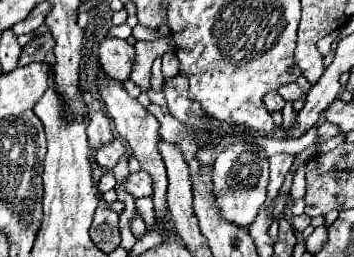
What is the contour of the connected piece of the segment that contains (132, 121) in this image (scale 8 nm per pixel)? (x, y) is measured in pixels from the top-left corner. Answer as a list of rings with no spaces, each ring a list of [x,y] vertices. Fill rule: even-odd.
[[[98,70],[96,80],[98,80],[98,90],[102,94],[102,100],[106,102],[106,110],[108,110],[108,116],[112,118],[112,124],[114,124],[116,132],[120,134],[122,140],[126,140],[126,144],[132,150],[132,156],[138,158],[138,162],[142,164],[142,170],[146,170],[152,176],[152,182],[154,182],[154,196],[152,196],[154,198],[154,212],[156,212],[156,218],[162,220],[166,216],[166,212],[168,212],[168,208],[166,208],[166,186],[168,186],[168,180],[166,180],[166,166],[164,166],[164,160],[162,160],[160,150],[158,150],[158,142],[160,142],[158,126],[160,124],[138,102],[138,98],[130,98],[128,96],[128,92],[124,90],[124,86],[120,82],[114,82],[102,70]]]

